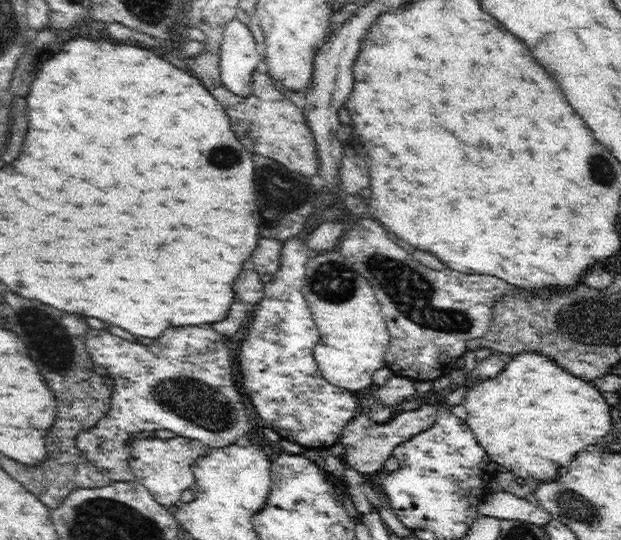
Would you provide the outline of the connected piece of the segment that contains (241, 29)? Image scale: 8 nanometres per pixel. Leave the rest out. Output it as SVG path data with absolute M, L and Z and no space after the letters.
M235 17L223 29L220 56L220 77L223 85L235 95L252 94L252 74L256 71L261 55L251 30Z

